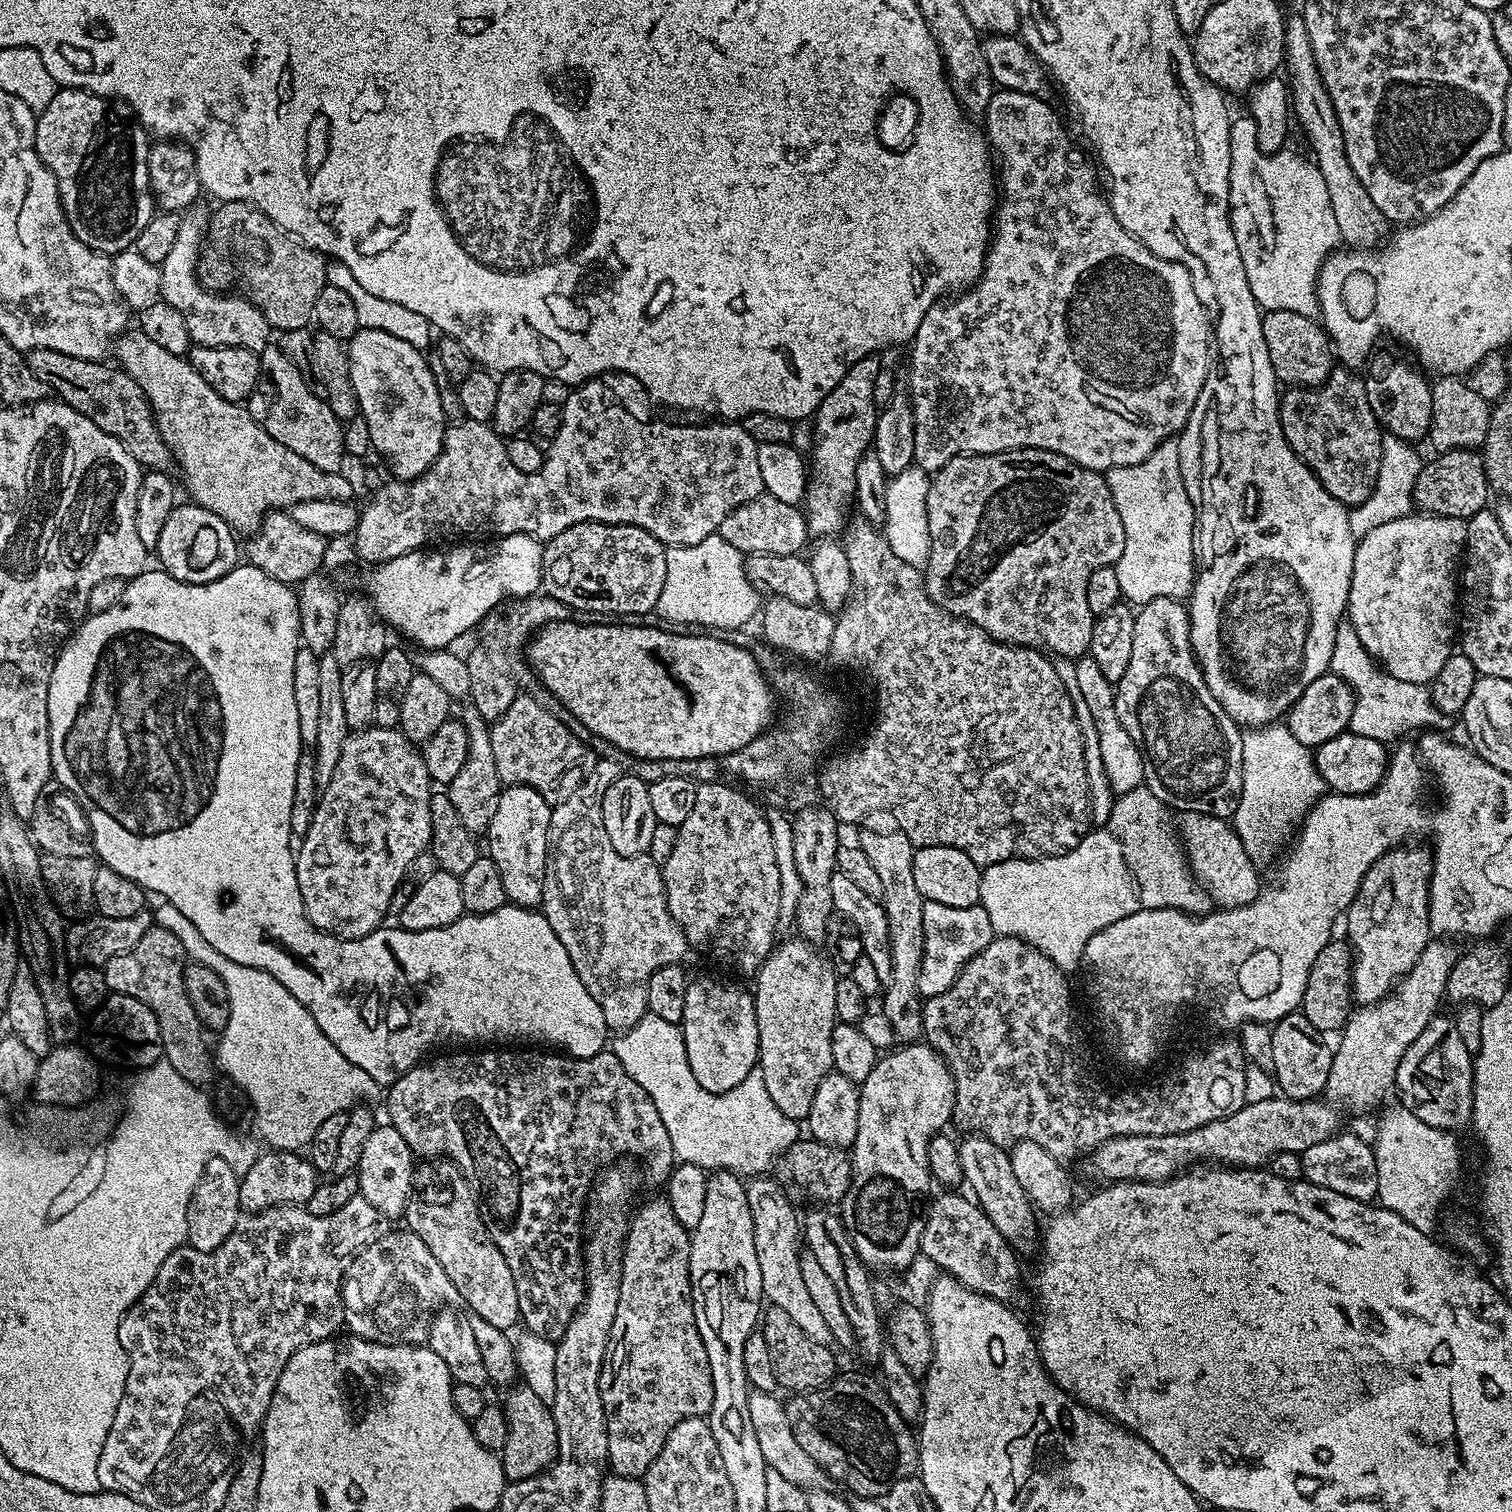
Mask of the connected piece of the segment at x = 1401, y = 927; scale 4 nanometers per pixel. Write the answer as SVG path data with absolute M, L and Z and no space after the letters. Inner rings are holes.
M1397 846L1388 849L1366 870L1362 882L1358 886L1356 896L1348 907L1347 943L1354 955L1352 957L1352 999L1357 1005L1376 1004L1384 999L1404 976L1412 969L1414 962L1422 954L1422 950L1430 942L1428 927L1428 895L1432 881L1433 857L1428 851L1422 852L1418 848Z

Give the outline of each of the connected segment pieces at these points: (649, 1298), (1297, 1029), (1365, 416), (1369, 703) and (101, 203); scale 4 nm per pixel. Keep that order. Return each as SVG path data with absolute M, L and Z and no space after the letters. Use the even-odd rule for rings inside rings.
M666 1198L660 1200L648 1200L641 1206L636 1217L632 1220L632 1226L627 1229L627 1239L624 1242L620 1257L620 1293L618 1294L618 1306L614 1314L614 1326L608 1339L608 1352L604 1355L604 1365L600 1371L600 1393L602 1394L602 1406L606 1418L606 1460L612 1463L611 1471L617 1476L643 1477L644 1472L654 1458L662 1450L670 1430L678 1426L686 1418L695 1416L707 1417L710 1406L714 1402L714 1378L710 1378L710 1358L706 1358L706 1346L702 1346L702 1334L698 1334L698 1326L694 1318L694 1306L692 1305L692 1283L690 1282L690 1250L692 1242L689 1229L683 1228L674 1218L674 1210L670 1210L670 1202Z
M1294 1011L1289 1016L1284 1016L1275 1021L1272 1028L1272 1041L1270 1047L1274 1049L1274 1070L1272 1076L1275 1079L1275 1087L1290 1100L1315 1100L1328 1087L1330 1078L1331 1060L1333 1049L1329 1046L1325 1037L1299 1011Z
M1336 366L1328 375L1328 381L1319 388L1289 387L1280 397L1280 421L1282 434L1286 442L1290 442L1294 454L1298 454L1300 461L1318 477L1338 503L1355 506L1370 498L1382 462L1384 436L1374 418L1374 410L1370 410L1370 398L1366 398L1364 381L1355 371Z
M1341 623L1340 627L1344 629L1344 652L1334 652L1331 671L1344 679L1355 692L1356 705L1348 724L1354 734L1392 742L1400 738L1395 736L1400 736L1403 732L1420 734L1425 730L1445 730L1454 723L1453 717L1437 711L1432 693L1425 685L1402 682L1402 678L1391 676L1363 648L1350 623Z
M61 87L54 102L36 117L36 153L56 176L62 210L70 230L79 240L86 242L90 250L105 254L129 251L138 234L142 234L142 226L146 226L154 214L150 174L147 173L149 133L139 126L133 127L131 132L126 125L120 124L111 106L105 97L95 96L93 92Z

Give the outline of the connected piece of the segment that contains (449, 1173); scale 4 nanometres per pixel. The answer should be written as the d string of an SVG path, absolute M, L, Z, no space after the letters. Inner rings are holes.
M436 1162L433 1176L424 1185L417 1187L408 1202L406 1213L407 1231L418 1234L426 1242L426 1250L438 1258L438 1266L446 1270L446 1278L454 1282L460 1300L468 1303L469 1313L498 1326L511 1330L521 1323L518 1310L518 1290L502 1250L490 1238L488 1228L480 1213L477 1193L460 1175L455 1164Z

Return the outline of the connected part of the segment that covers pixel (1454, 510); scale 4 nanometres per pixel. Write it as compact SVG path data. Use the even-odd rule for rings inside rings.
M1467 448L1433 455L1433 460L1421 467L1414 482L1412 503L1421 513L1446 518L1462 518L1467 522L1471 516L1485 511L1484 504L1490 497L1488 479L1484 469L1483 455Z

